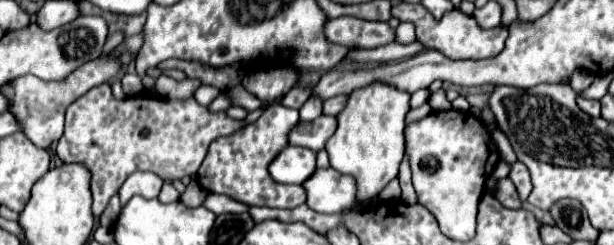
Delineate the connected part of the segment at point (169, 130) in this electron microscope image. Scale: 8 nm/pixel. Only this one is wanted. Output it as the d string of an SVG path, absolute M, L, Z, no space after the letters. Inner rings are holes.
M102 83L94 89L90 89L88 93L84 93L82 97L78 97L66 111L66 129L64 135L58 141L56 153L62 161L68 163L84 163L90 171L92 171L92 213L100 215L110 197L118 193L118 189L122 187L122 183L136 171L152 171L156 175L160 175L164 181L172 181L172 179L182 179L186 175L192 175L198 171L202 159L206 157L206 151L210 147L210 143L216 137L222 135L230 135L234 131L238 131L240 127L244 127L244 121L236 121L226 117L226 113L210 113L206 111L206 107L198 105L196 99L186 99L186 101L170 101L170 99L154 99L148 93L140 93L136 97L126 97L122 101L116 101L112 97L110 85Z

